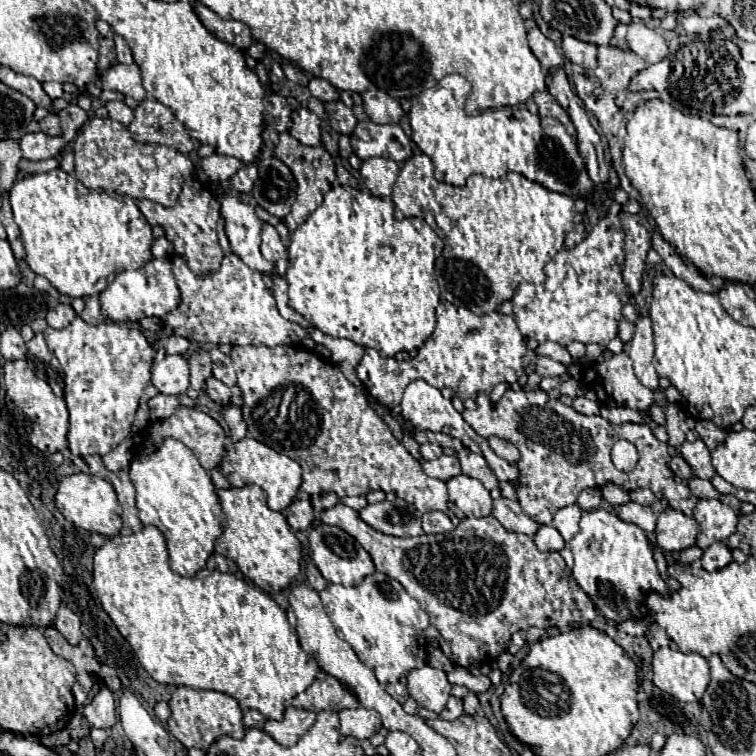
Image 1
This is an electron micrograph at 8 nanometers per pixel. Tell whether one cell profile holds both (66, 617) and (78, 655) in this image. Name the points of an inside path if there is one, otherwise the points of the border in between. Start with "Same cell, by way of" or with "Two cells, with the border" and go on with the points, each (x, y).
Two cells, with the border (53, 626), (72, 646), (79, 646), (83, 637)

